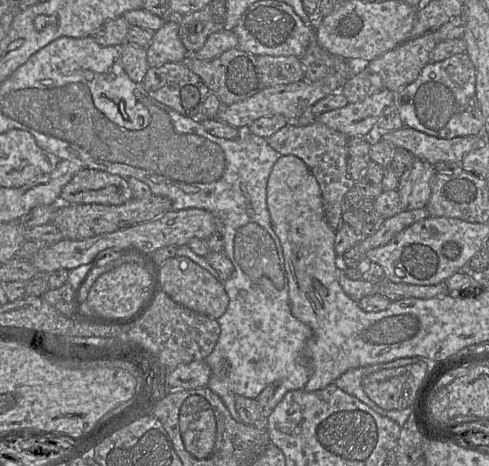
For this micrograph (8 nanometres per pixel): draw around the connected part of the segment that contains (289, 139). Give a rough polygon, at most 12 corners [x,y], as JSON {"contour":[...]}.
{"contour":[[319,121],[288,123],[265,139],[296,156],[320,186],[326,220],[337,231],[349,138]]}

